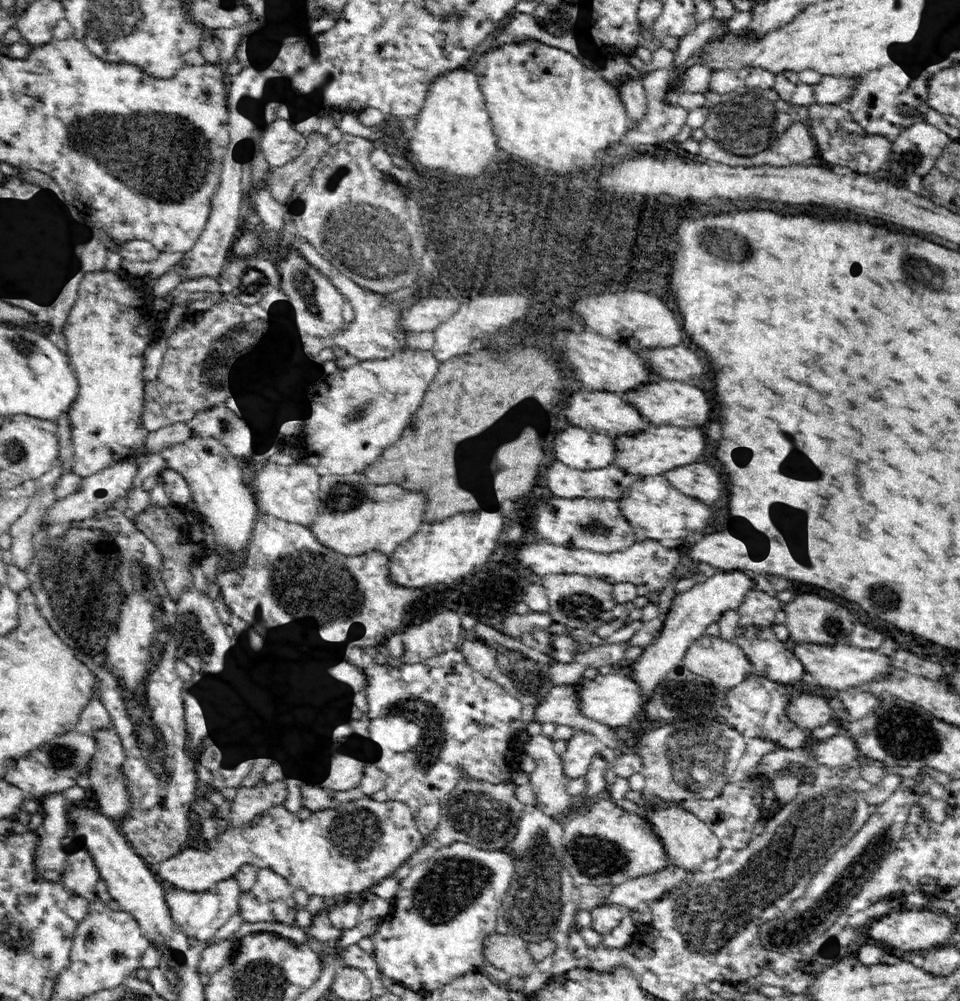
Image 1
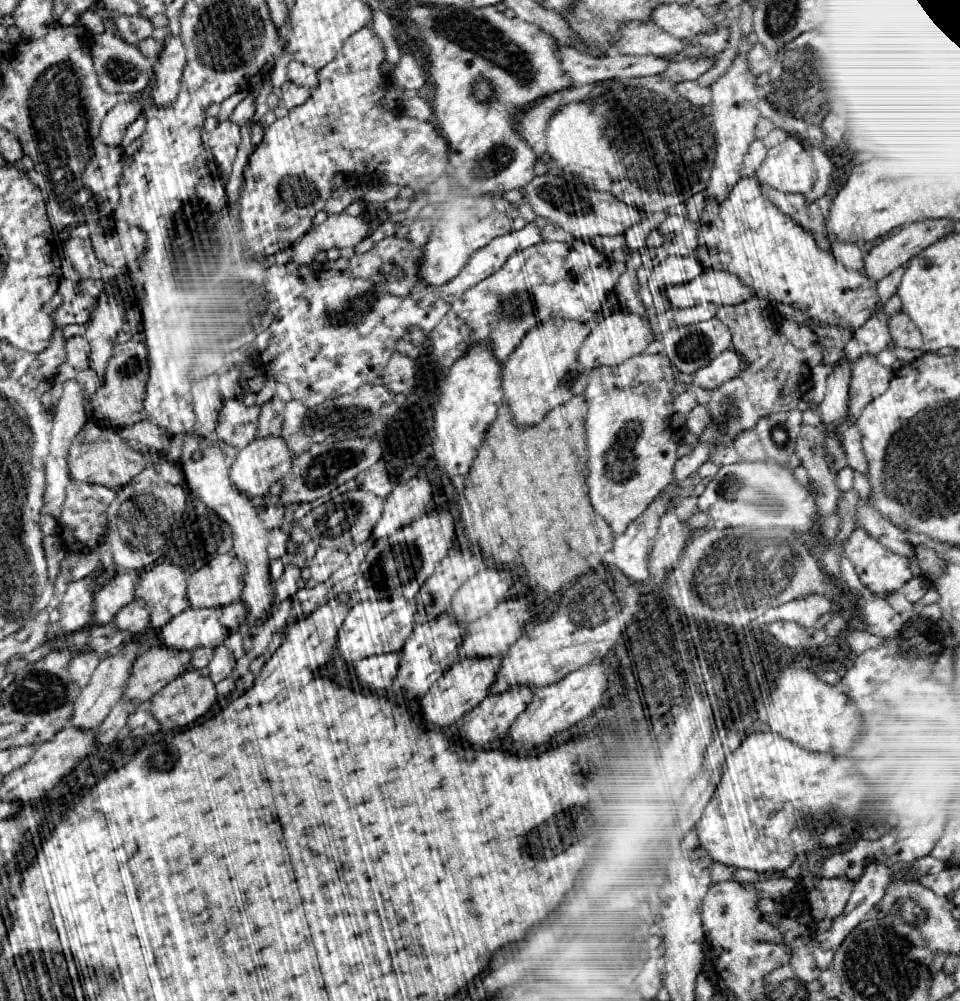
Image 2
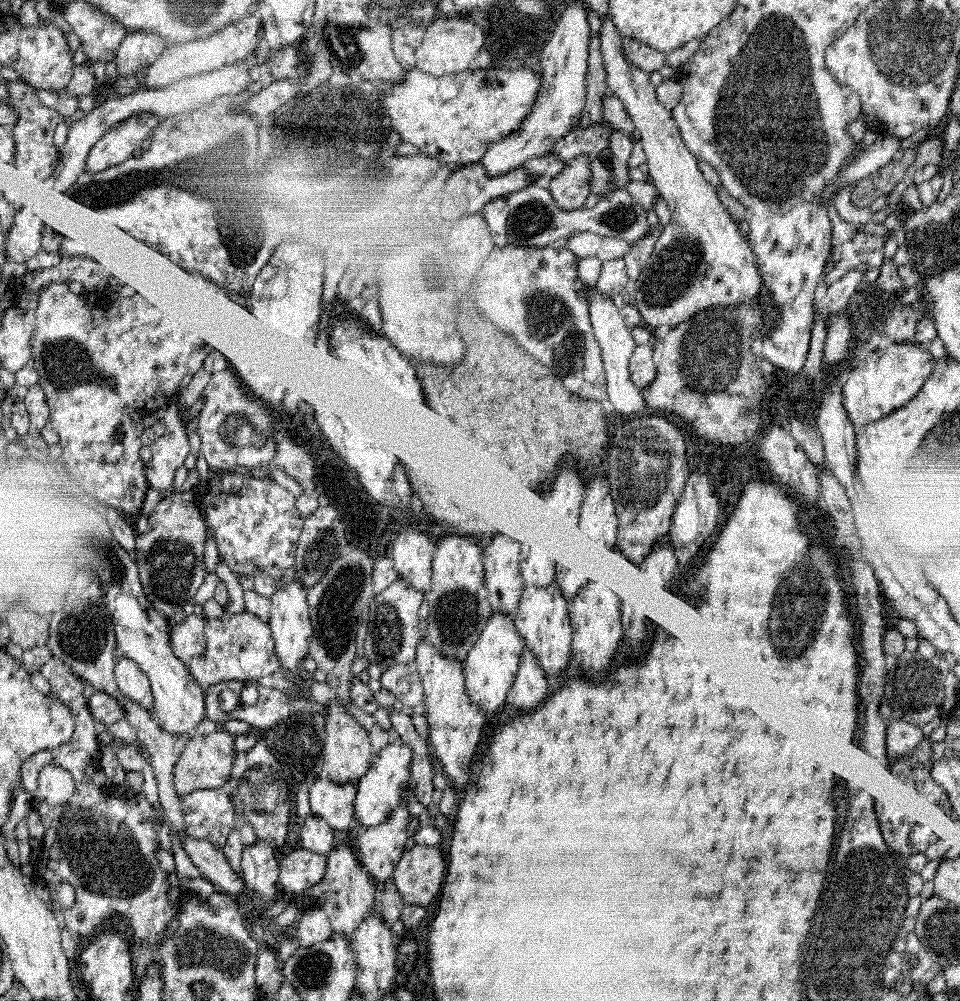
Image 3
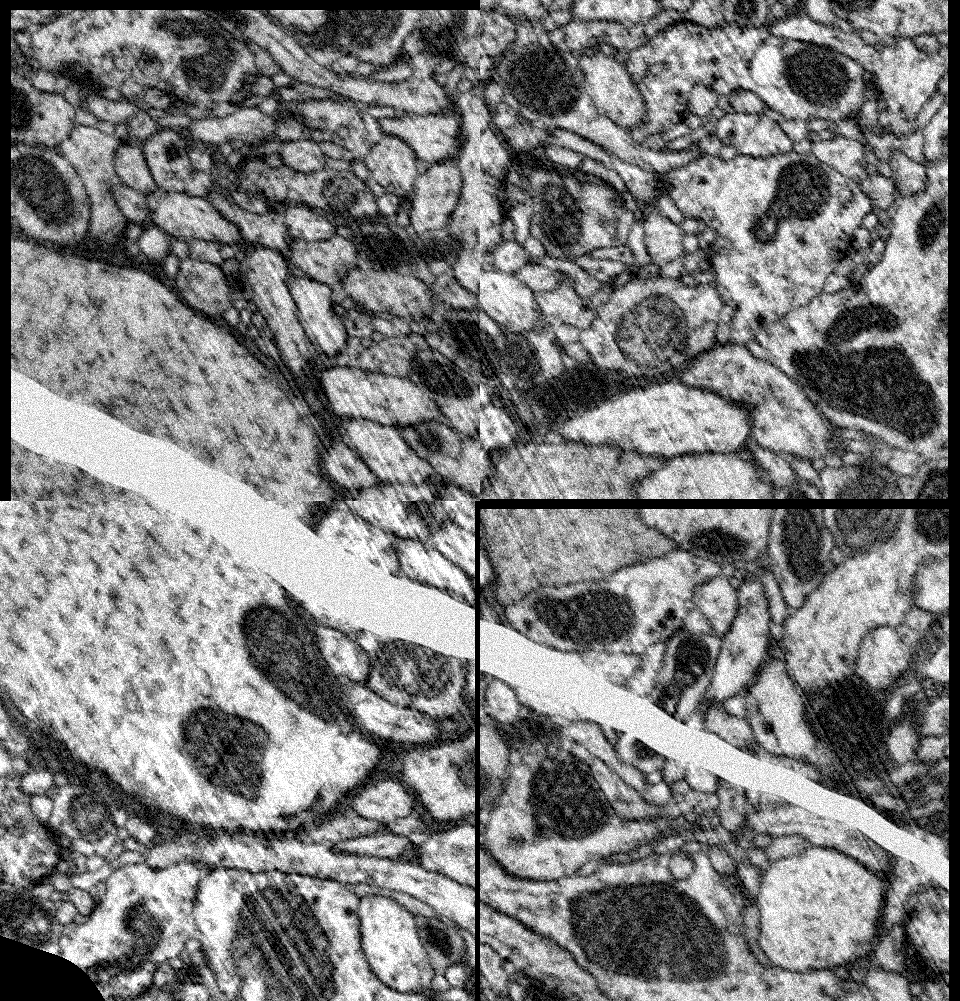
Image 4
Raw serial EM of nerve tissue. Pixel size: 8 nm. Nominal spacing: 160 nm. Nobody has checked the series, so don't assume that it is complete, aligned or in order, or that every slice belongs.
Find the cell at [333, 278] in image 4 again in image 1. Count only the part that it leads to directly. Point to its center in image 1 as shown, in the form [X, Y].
[759, 707]

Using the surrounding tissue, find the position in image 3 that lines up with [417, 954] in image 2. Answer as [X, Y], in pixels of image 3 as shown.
[768, 861]

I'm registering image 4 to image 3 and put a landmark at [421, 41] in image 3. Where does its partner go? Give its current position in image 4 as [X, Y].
[906, 645]

